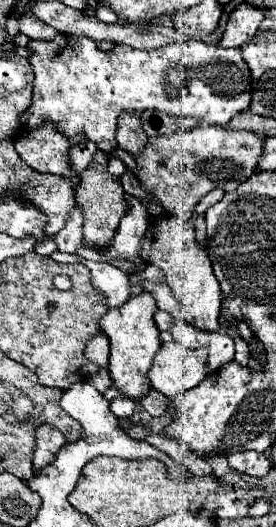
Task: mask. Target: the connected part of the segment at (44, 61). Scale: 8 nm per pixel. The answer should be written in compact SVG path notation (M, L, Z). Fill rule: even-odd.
M57 35L53 41L31 41L29 49L33 49L29 61L35 73L33 103L23 113L21 125L25 129L35 129L43 121L53 121L67 137L83 131L87 139L95 141L105 153L115 151L115 119L121 113L157 109L167 115L193 117L197 121L205 119L209 125L225 127L233 115L249 109L251 103L251 71L237 47L223 49L203 41L187 41L165 45L155 51L139 51L127 45L115 45L111 51L101 51L93 39Z

